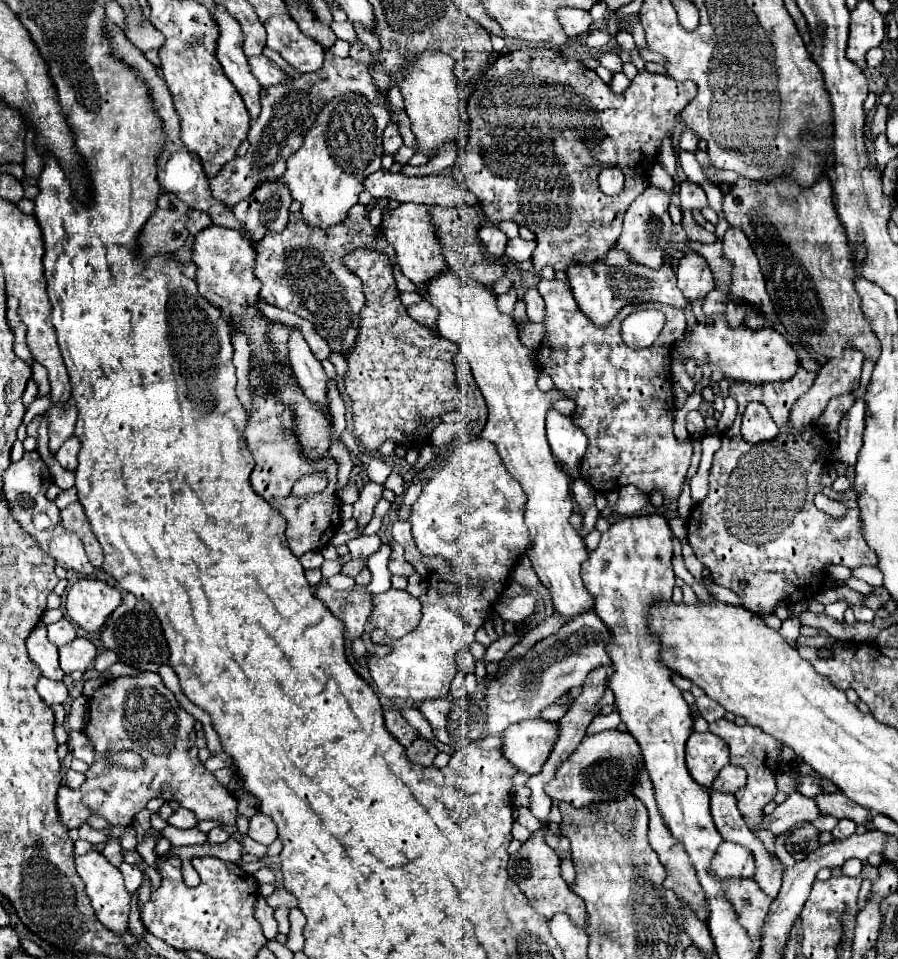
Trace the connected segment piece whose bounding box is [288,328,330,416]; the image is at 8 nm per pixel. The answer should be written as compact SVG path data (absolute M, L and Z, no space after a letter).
M292 328L292 336L290 336L290 362L292 362L292 372L296 376L298 386L302 388L304 396L316 404L318 408L322 408L328 416L330 416L330 404L328 404L328 376L324 374L322 364L314 358L314 354L310 352L306 340L302 338L298 328Z

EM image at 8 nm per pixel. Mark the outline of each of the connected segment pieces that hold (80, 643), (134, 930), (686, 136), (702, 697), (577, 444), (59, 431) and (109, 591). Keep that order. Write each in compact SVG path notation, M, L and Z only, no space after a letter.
M76 638L70 644L60 646L58 654L60 654L60 666L66 674L72 674L74 670L84 672L96 658L96 646L86 638Z
M138 892L132 894L132 914L130 914L130 934L136 938L136 940L142 940L146 930L142 928L140 924L140 916L138 916Z
M690 128L682 130L682 134L678 138L678 148L680 150L690 150L690 152L696 150L696 134Z
M692 686L690 692L692 692L692 696L696 698L696 706L698 706L698 710L700 710L700 716L702 716L706 722L716 722L716 720L724 718L726 710L724 710L718 702L714 702L712 698L708 698L708 696L704 694L704 690L700 690L698 686Z
M548 410L546 430L548 430L548 442L552 454L572 478L578 478L580 458L586 452L586 436L582 434L580 428L574 426L570 416L564 416L556 410Z
M64 404L62 408L52 406L48 410L48 422L50 422L50 442L48 442L48 448L50 448L52 454L56 454L60 444L64 444L64 440L68 440L68 436L74 434L76 408L72 404Z
M84 578L84 580L78 580L68 590L68 596L66 596L66 616L72 622L76 622L82 630L86 630L86 632L98 632L106 624L110 612L120 606L120 602L122 602L122 594L120 594L118 588L108 586L108 584L100 582L100 580L88 580L88 578Z

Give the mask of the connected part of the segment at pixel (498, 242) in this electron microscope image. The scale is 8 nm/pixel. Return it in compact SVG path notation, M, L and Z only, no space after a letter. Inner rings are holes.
M486 224L478 230L478 236L482 240L482 246L484 250L490 254L490 256L496 256L496 258L502 258L504 256L504 248L506 248L506 234L494 226L494 224Z

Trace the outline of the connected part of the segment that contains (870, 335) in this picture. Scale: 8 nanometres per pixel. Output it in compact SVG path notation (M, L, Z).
M736 178L736 182L730 182L728 186L730 190L724 194L722 212L730 226L746 232L752 242L774 310L786 332L806 340L818 354L828 358L840 358L844 350L852 346L864 352L866 360L876 362L880 356L880 342L860 310L860 296L854 290L852 250L848 248L848 236L844 236L844 228L840 228L840 220L832 204L830 180L820 178L812 188L800 188L792 184L790 178L776 178L772 182L742 182L742 178Z

